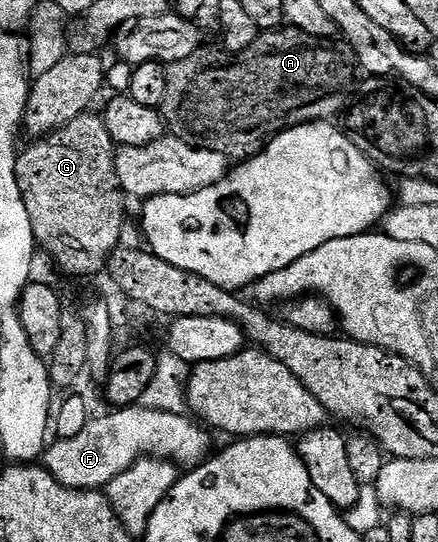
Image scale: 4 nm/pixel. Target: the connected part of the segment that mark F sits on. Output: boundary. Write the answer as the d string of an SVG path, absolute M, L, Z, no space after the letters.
M136 406L107 410L104 416L98 416L87 421L85 430L81 430L77 438L56 439L46 449L45 467L61 486L103 490L113 478L125 474L129 466L144 458L170 460L190 470L199 467L213 452L212 433L187 414Z

